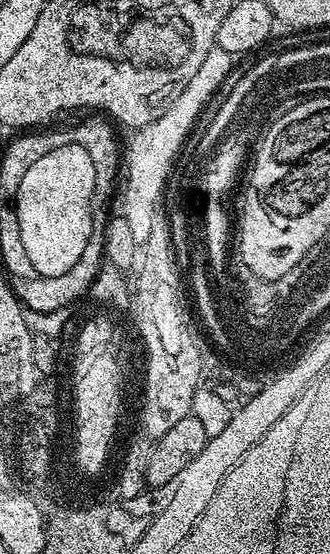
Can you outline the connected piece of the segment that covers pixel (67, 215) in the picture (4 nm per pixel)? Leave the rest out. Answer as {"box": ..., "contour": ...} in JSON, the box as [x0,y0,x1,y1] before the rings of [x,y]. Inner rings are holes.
{"box":[16,144,96,276],"contour":[[[65,144],[56,150],[48,150],[44,158],[36,158],[28,166],[24,178],[20,181],[20,190],[16,197],[18,221],[20,222],[20,242],[24,242],[24,254],[31,269],[40,276],[66,274],[80,261],[84,246],[92,234],[92,224],[96,216],[91,211],[90,199],[96,186],[96,166],[92,166],[92,157],[84,146]]]}

